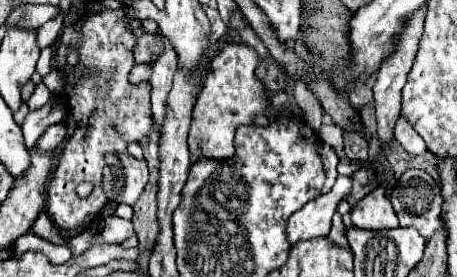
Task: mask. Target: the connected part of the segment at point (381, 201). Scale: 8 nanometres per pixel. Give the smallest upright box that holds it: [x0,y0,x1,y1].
[351,188,397,230]

